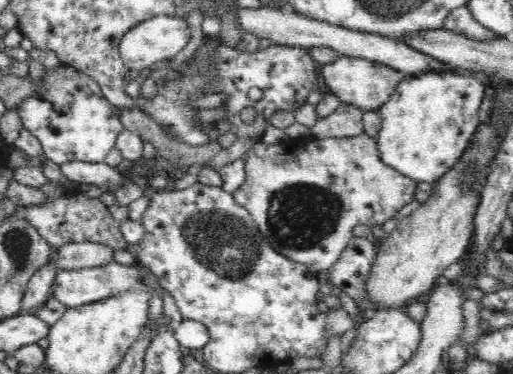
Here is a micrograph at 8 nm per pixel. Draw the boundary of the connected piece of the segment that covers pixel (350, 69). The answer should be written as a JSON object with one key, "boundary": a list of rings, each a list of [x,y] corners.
{"boundary":[[[340,56],[332,63],[323,64],[320,74],[323,89],[336,95],[342,102],[360,108],[362,112],[379,112],[380,107],[388,102],[404,77],[404,73],[380,62],[348,56]]]}

